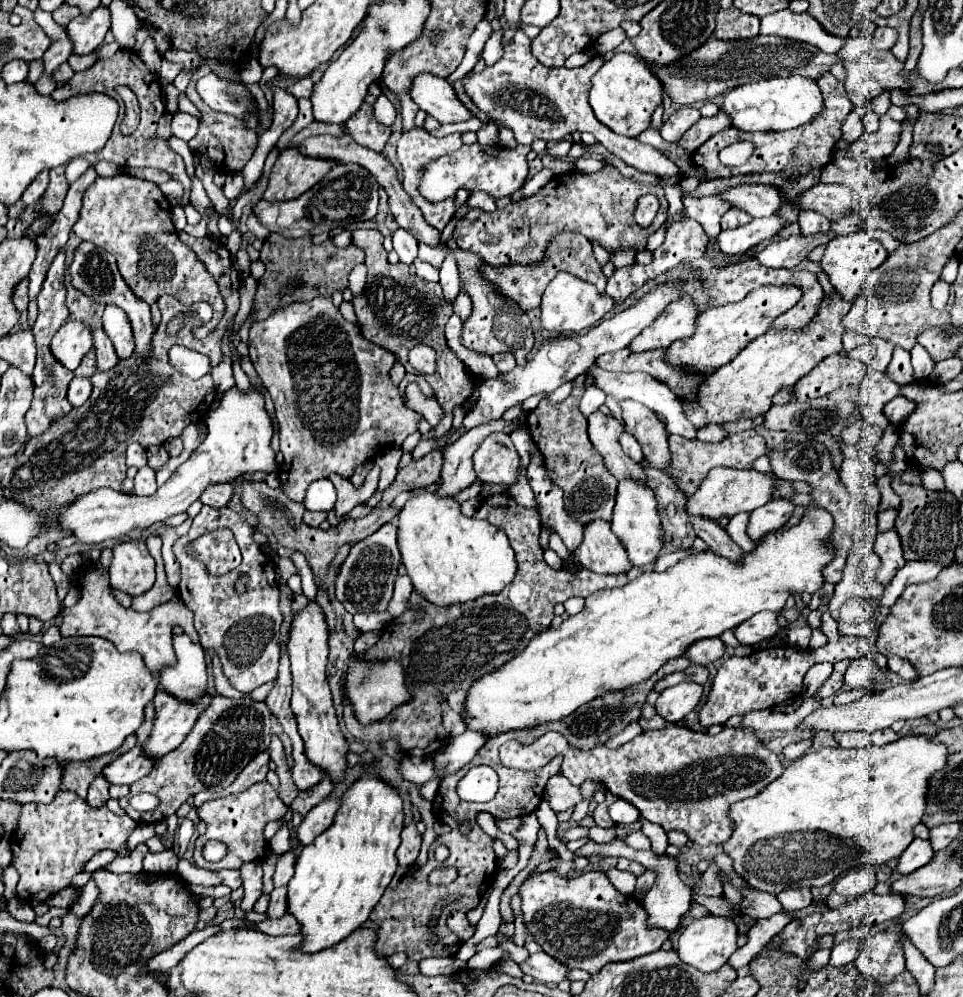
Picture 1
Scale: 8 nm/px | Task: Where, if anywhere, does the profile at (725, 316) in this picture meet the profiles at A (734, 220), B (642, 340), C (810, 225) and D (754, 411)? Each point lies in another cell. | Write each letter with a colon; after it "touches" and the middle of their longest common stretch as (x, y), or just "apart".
A: apart
B: touches (686, 337)
C: apart
D: touches (738, 353)

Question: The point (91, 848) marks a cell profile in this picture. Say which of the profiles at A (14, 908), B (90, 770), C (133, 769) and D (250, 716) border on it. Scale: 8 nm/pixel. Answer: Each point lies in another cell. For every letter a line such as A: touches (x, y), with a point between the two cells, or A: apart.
A: touches (22, 899)
B: touches (74, 792)
C: apart
D: touches (131, 818)

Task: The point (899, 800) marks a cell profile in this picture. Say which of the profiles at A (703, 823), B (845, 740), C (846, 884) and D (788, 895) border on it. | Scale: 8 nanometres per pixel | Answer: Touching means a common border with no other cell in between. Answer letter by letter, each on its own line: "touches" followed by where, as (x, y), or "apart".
A: touches (744, 799)
B: touches (854, 748)
C: touches (856, 867)
D: touches (793, 887)

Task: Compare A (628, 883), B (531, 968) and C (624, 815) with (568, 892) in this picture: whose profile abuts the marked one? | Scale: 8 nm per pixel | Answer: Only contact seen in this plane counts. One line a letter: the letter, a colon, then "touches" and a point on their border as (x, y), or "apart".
A: touches (615, 886)
B: touches (556, 959)
C: apart

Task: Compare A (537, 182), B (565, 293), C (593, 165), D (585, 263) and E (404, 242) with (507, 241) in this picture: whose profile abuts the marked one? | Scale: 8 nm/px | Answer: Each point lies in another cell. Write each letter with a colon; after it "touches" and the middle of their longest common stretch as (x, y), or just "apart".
A: touches (540, 189)
B: apart
C: touches (590, 173)
D: touches (542, 253)
E: apart

